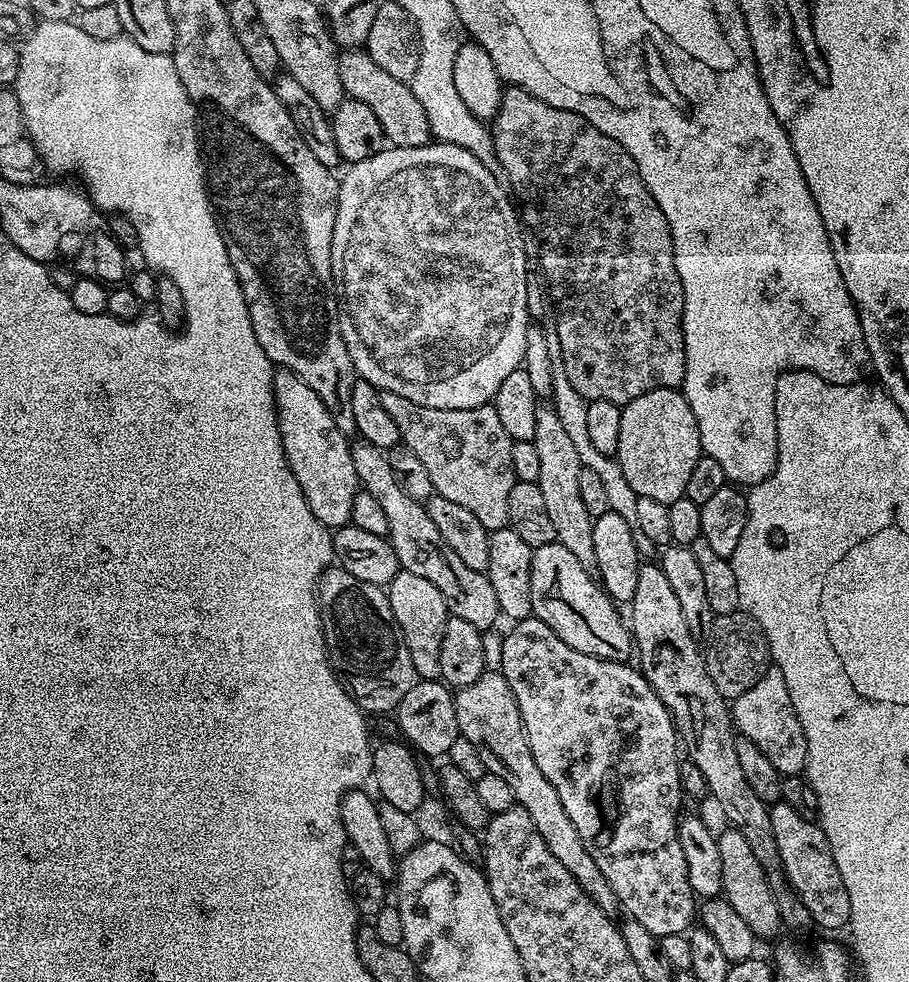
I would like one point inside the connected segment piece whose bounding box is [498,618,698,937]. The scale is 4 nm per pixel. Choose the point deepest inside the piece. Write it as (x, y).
(605, 741)

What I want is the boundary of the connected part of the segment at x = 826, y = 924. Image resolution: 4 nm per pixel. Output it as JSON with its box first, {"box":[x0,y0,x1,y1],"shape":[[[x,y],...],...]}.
{"box":[769,802,850,928],"shape":[[[777,802],[769,807],[770,822],[774,825],[774,842],[778,842],[778,854],[782,858],[784,873],[790,887],[798,894],[802,906],[810,910],[813,925],[820,928],[844,928],[850,918],[850,894],[846,894],[846,882],[834,866],[834,854],[830,854],[830,842],[816,820],[807,820],[789,804]]]}

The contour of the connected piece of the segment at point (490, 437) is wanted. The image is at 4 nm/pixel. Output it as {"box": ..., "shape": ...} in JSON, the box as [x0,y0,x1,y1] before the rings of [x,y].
{"box":[380,392,516,533],"shape":[[[380,392],[382,406],[390,413],[390,418],[400,431],[401,441],[426,466],[426,474],[430,474],[435,495],[450,498],[450,502],[470,510],[482,526],[486,526],[489,533],[507,528],[509,509],[509,495],[511,488],[516,484],[514,466],[510,466],[510,450],[513,440],[502,426],[498,418],[498,410],[491,404],[483,404],[477,408],[455,408],[454,410],[438,410],[430,406],[418,406],[418,402],[410,402],[410,398],[402,398],[402,394],[393,392]]]}

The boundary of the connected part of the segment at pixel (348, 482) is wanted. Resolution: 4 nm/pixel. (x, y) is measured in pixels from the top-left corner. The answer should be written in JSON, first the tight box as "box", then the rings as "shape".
{"box":[272,368,361,530],"shape":[[[285,368],[273,371],[272,389],[286,462],[290,462],[294,478],[298,478],[298,486],[302,486],[314,518],[329,530],[344,528],[352,519],[354,498],[361,491],[349,437],[338,426],[326,402],[322,402],[298,374]]]}

